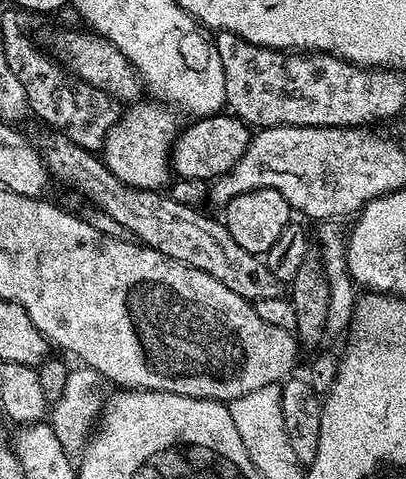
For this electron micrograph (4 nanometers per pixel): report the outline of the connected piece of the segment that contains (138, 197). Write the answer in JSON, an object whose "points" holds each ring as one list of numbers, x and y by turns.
{"points":[[62,134,56,139,53,146,44,147,43,150,44,164,50,177,83,194,91,201,92,207,112,216,136,241,165,254,171,260,193,266,217,278,217,282,246,300,254,302,261,298,279,297,284,293,282,281,256,253,242,249,218,217,211,218,156,189,130,188,109,170,96,153,77,146]]}

